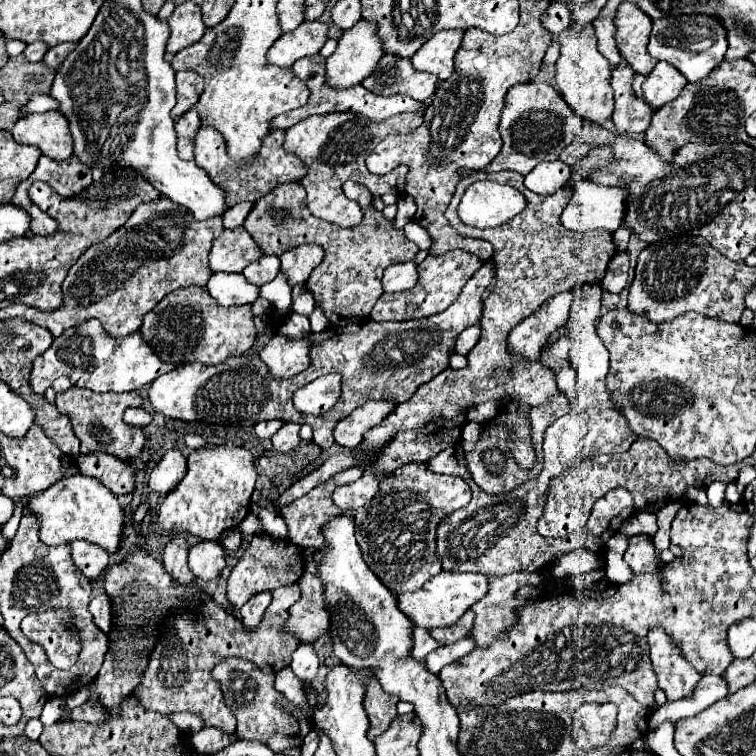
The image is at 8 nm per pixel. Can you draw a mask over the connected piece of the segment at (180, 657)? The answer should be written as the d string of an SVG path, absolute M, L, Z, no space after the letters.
M298 584L276 588L262 622L256 628L248 630L238 618L224 612L210 598L210 594L198 590L198 606L192 606L192 610L190 606L182 608L182 612L178 612L158 636L158 642L148 660L148 668L146 672L142 672L140 684L134 690L140 706L158 714L182 710L192 712L204 720L204 726L214 726L226 734L232 734L236 730L236 718L226 708L218 682L210 678L210 666L214 666L214 662L222 658L240 656L270 674L286 668L290 664L292 652L298 646L298 640L282 630L282 622L288 618L288 608L296 602L298 594Z

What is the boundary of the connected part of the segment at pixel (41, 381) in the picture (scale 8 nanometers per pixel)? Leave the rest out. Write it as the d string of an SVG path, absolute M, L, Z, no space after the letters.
M90 318L80 326L64 330L58 338L54 338L52 346L44 352L44 356L34 358L30 384L38 396L44 396L58 376L70 376L74 386L88 388L94 392L132 392L152 382L160 374L170 372L172 368L172 364L162 362L152 352L152 348L140 338L138 332L114 338L102 328L100 320Z

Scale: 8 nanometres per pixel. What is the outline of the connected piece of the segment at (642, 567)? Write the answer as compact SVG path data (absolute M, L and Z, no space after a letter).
M632 536L630 546L624 554L624 562L630 566L632 574L660 574L664 570L658 564L654 544L648 536Z

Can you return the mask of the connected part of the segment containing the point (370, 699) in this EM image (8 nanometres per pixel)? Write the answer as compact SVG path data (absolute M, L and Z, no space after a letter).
M372 678L364 698L364 708L370 720L370 730L368 730L370 740L386 732L390 722L396 718L396 704L398 704L398 698L394 698L392 694L386 694L382 686L378 686L378 680Z

